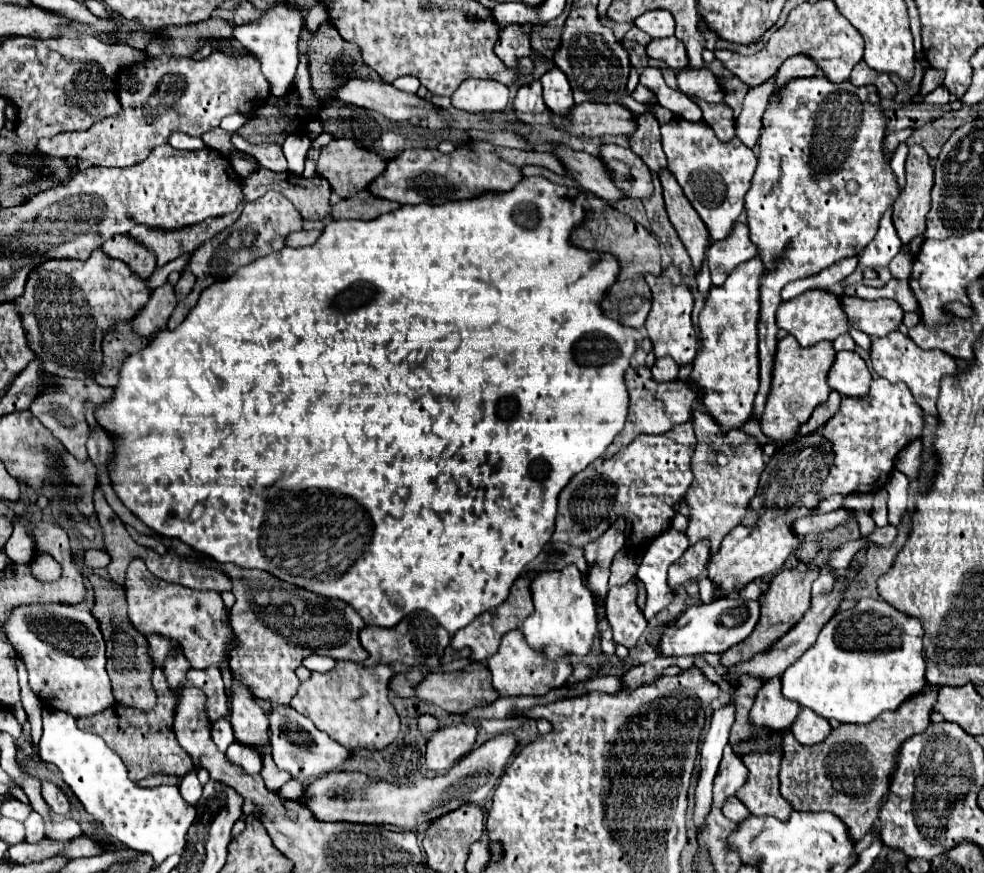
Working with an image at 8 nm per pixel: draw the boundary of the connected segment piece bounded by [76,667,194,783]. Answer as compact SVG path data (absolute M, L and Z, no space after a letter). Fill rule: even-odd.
M160 667L154 669L152 685L154 685L154 691L158 695L158 703L150 713L142 713L138 709L130 709L126 705L122 707L116 703L116 705L100 711L96 715L80 717L76 721L76 725L80 729L100 735L106 741L106 745L122 757L122 761L126 763L126 767L130 771L130 779L134 783L138 783L140 779L154 775L154 773L172 773L172 775L184 777L186 773L190 773L194 769L192 757L188 755L186 749L180 747L180 743L174 735L174 729L172 729L174 711L176 711L176 703L178 703L180 695L176 691L172 695L172 689L166 683L166 673Z

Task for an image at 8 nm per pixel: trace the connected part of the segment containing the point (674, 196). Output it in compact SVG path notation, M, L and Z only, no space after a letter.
M668 169L660 171L660 183L664 187L664 201L666 201L668 217L672 225L676 227L678 237L682 239L688 255L692 257L692 265L698 273L706 259L706 251L712 245L710 233L704 221L698 217L698 213L694 213L694 207L690 205L690 201L686 201L682 187L678 185L678 181Z

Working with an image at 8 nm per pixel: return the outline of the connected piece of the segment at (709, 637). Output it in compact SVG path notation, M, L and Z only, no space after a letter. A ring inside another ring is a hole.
M722 597L714 603L700 603L688 607L676 621L668 623L660 637L660 653L664 657L682 657L698 653L724 653L738 641L744 641L758 623L758 601L746 601L742 597Z

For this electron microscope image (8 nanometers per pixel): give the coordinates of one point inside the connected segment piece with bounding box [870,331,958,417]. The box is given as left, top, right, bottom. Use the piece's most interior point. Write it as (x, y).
(896, 358)

